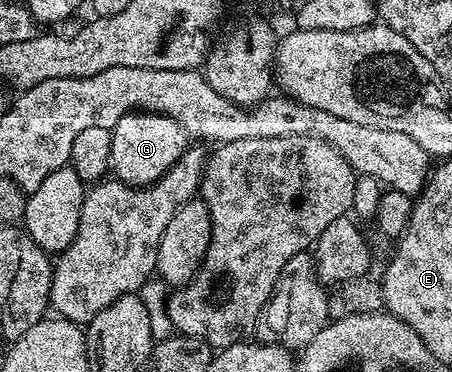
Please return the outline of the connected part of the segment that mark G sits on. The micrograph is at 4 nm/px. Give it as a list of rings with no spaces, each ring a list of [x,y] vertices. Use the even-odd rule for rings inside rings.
[[[129,112],[110,132],[112,150],[110,167],[113,175],[133,188],[145,188],[155,184],[186,152],[188,137],[181,124],[161,112]]]

